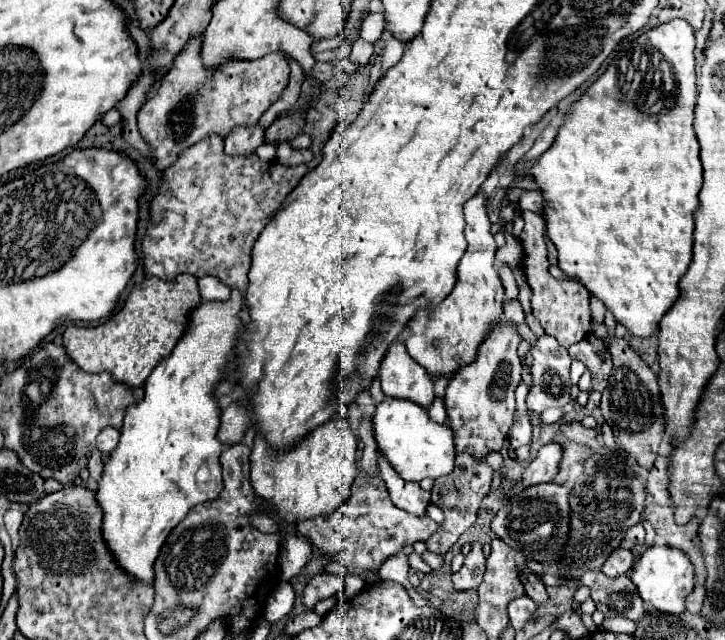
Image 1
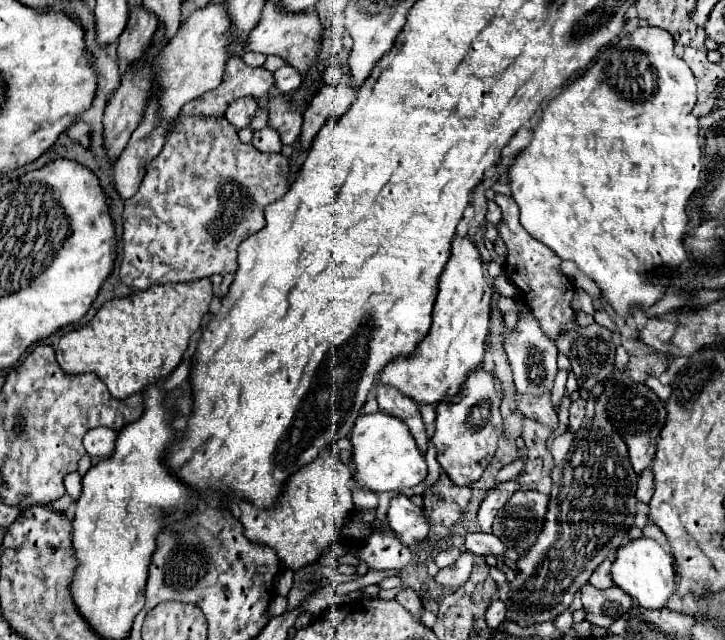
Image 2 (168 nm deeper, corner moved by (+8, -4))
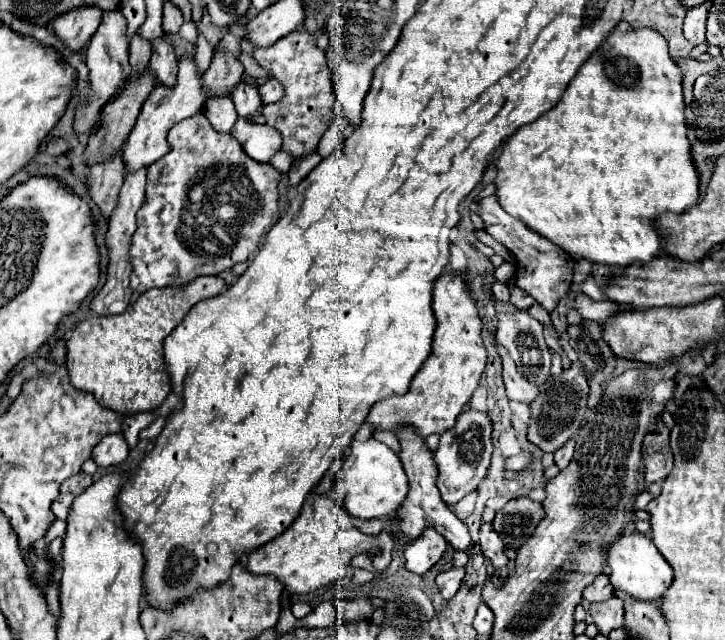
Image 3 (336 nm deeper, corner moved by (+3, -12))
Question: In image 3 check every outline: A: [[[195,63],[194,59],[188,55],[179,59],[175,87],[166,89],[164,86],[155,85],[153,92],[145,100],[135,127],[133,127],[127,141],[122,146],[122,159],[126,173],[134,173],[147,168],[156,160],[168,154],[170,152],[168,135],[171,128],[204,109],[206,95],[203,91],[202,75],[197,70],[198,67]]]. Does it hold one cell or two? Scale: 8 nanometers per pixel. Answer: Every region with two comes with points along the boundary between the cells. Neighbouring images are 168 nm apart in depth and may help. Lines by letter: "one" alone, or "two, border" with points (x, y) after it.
A: one

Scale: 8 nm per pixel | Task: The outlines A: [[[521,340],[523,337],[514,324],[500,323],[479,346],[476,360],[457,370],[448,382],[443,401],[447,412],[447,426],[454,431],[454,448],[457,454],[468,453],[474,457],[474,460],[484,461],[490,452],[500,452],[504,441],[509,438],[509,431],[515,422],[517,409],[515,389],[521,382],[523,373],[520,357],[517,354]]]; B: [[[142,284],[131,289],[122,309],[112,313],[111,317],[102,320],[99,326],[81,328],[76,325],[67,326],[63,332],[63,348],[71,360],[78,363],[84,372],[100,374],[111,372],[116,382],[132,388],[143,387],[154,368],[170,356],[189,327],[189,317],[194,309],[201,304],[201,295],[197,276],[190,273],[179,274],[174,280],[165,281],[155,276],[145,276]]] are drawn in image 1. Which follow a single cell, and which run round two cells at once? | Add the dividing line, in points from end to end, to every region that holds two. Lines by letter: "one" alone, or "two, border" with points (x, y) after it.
A: one
B: one

